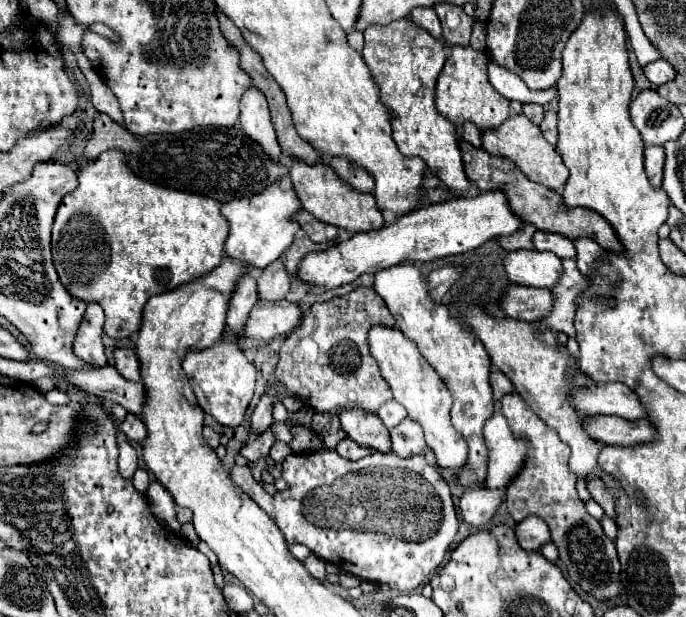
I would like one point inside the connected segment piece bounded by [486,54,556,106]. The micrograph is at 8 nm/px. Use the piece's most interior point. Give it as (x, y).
(508, 84)

